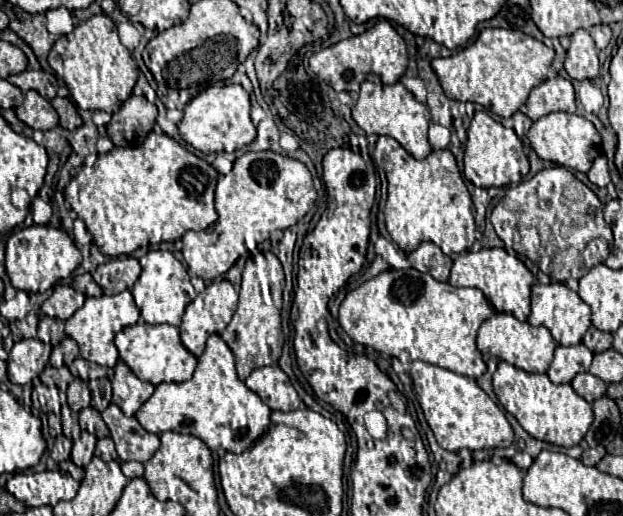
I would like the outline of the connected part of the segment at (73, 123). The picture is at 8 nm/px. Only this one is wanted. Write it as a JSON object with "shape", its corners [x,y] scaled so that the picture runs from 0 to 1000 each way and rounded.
{"shape":[[[87,188],[83,192],[83,207],[93,215],[96,223],[96,242],[106,250],[122,250],[132,242],[132,231],[119,207],[119,200],[106,188]]]}

